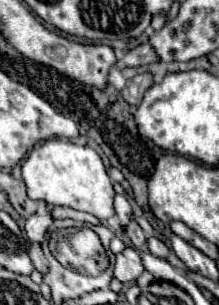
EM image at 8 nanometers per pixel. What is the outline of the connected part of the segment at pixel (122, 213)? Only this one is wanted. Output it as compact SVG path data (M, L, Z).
M116 194L114 198L114 209L115 215L117 215L117 219L119 219L119 223L121 223L121 229L125 231L125 227L129 225L129 221L131 221L131 205L126 197L122 194Z

